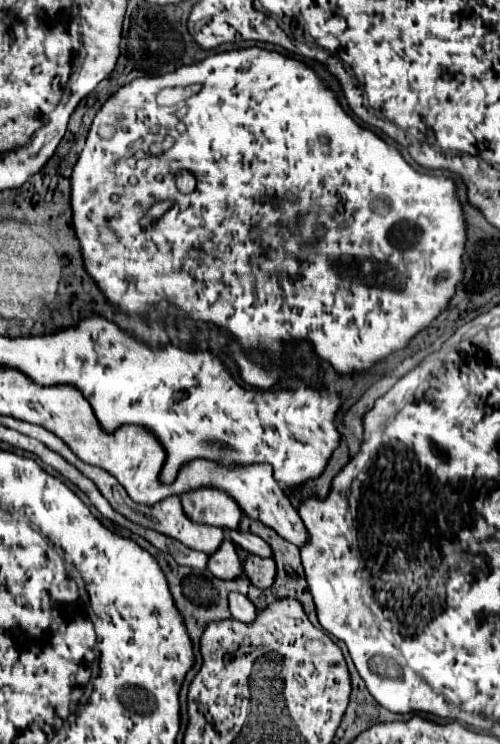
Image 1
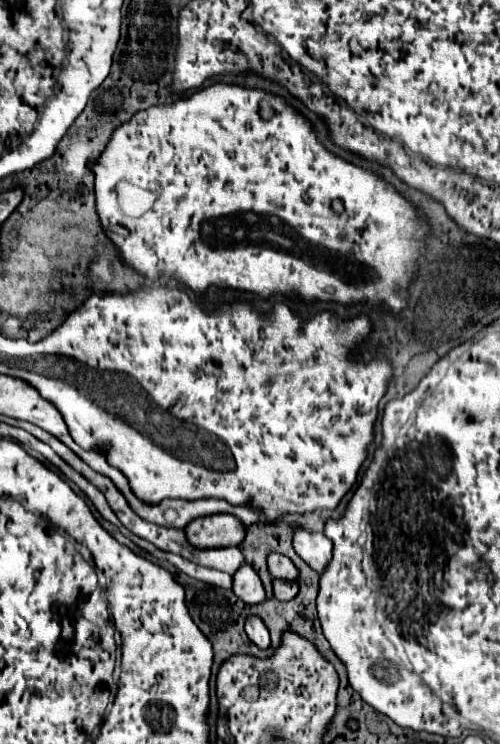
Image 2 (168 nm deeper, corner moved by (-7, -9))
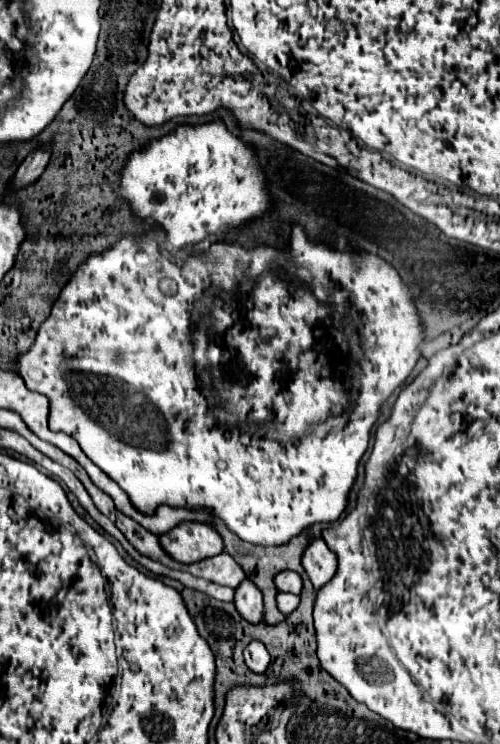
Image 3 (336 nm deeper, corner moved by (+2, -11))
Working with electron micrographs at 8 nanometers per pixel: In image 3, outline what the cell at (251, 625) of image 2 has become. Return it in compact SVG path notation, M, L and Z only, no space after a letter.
M251 642L245 648L245 664L255 674L263 674L267 670L267 666L269 666L269 652L265 650L265 646L261 642Z

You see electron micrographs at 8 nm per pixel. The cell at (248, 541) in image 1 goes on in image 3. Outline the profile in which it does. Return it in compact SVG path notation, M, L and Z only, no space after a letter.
M281 572L275 576L275 586L279 592L291 592L291 594L301 594L303 580L295 572Z

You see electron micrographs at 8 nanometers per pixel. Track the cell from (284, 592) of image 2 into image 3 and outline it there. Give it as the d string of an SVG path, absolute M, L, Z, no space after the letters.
M281 592L281 594L277 596L277 606L279 606L279 610L281 610L285 616L289 616L289 614L299 606L299 596Z

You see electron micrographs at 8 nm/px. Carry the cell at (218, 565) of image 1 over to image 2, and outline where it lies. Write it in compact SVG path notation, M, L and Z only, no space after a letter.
M246 562L240 566L240 570L236 570L236 576L232 576L232 592L246 604L260 604L266 600L258 574Z

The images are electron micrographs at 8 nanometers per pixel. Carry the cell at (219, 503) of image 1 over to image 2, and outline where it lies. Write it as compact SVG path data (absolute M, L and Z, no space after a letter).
M212 514L192 520L186 528L188 540L196 548L224 548L238 546L244 540L246 526L232 514Z

